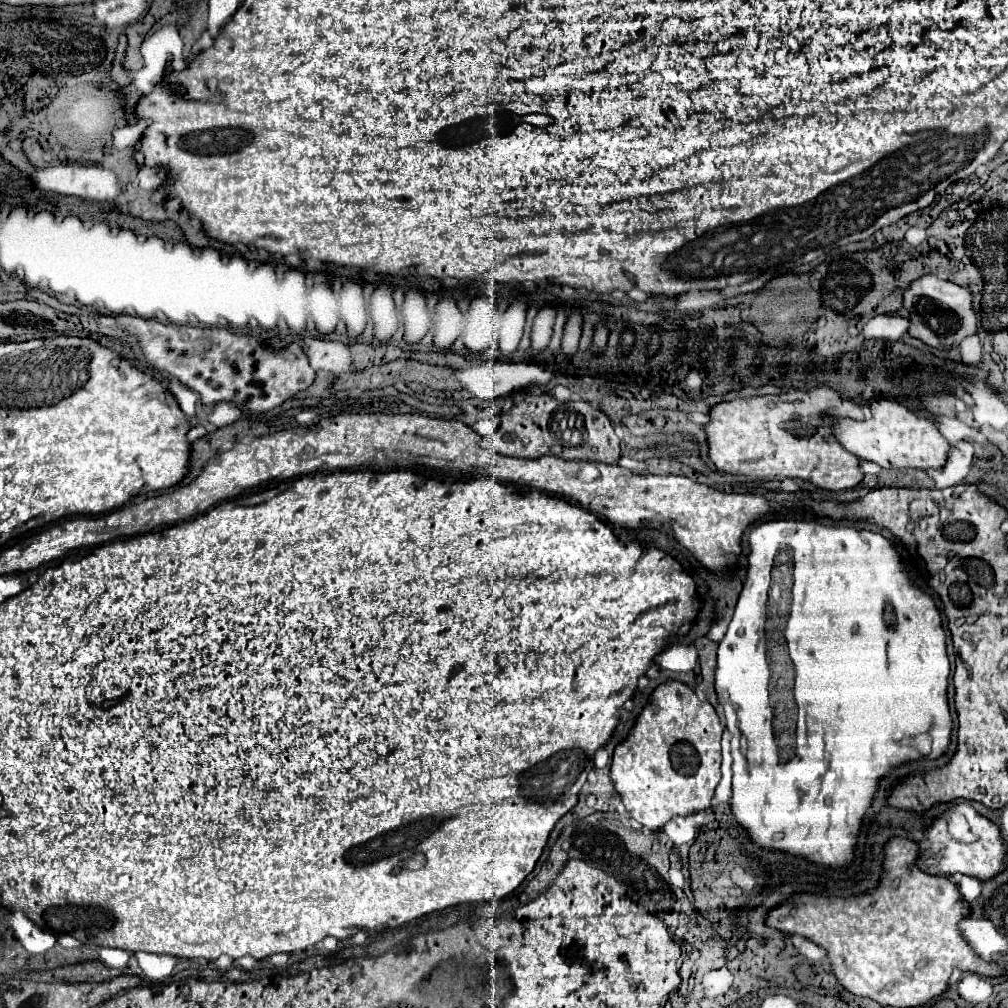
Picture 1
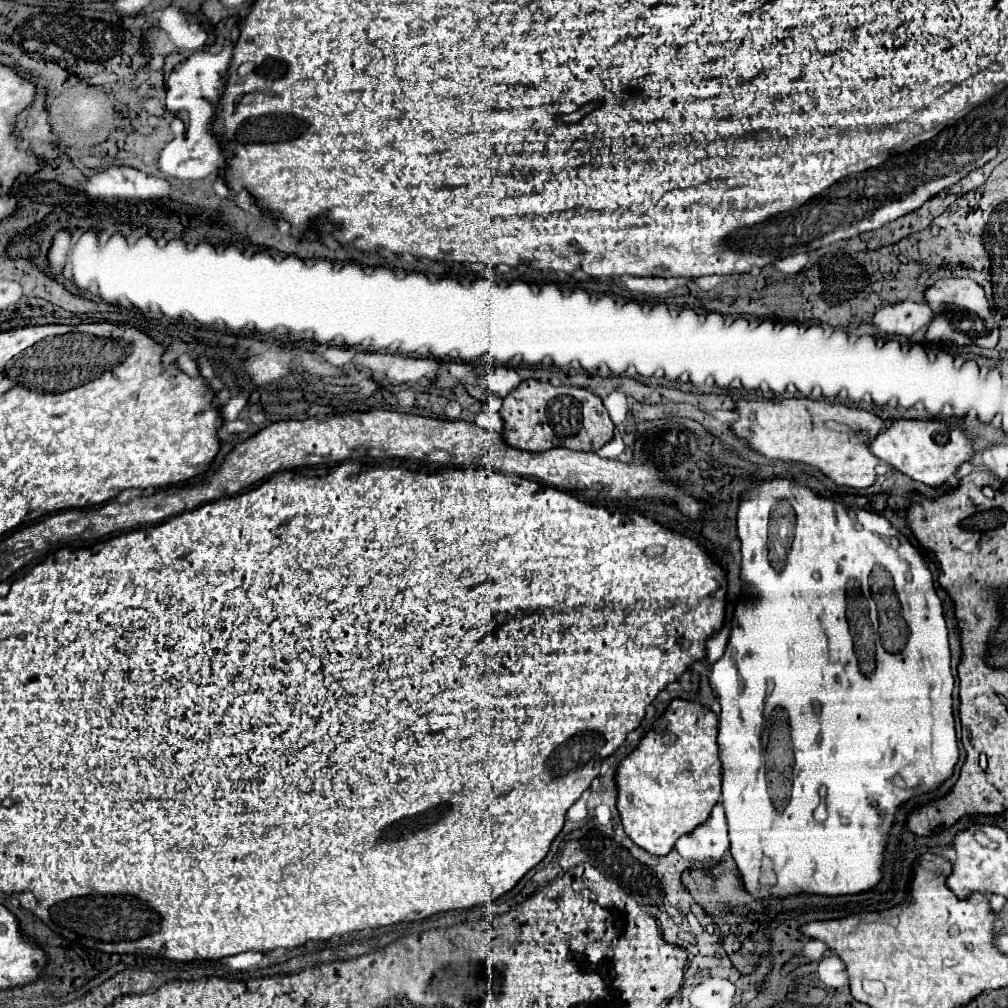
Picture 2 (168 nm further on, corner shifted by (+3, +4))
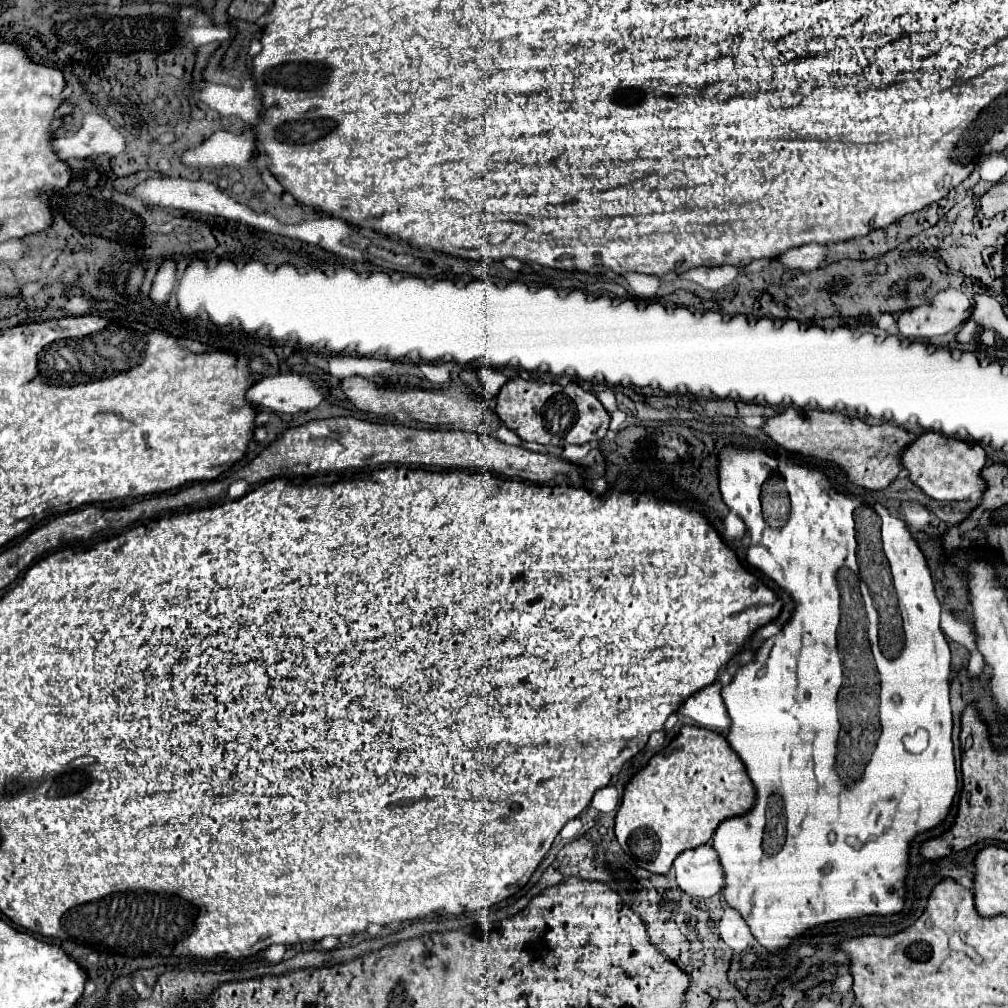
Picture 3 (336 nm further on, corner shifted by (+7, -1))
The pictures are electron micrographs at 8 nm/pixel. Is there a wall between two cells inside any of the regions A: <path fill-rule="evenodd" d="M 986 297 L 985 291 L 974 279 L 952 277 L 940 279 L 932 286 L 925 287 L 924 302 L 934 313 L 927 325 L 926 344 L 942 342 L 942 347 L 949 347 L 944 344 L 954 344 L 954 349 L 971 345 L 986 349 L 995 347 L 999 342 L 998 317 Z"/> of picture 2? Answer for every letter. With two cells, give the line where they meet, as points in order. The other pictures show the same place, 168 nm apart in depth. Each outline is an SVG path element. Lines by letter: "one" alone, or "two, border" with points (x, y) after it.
A: one

